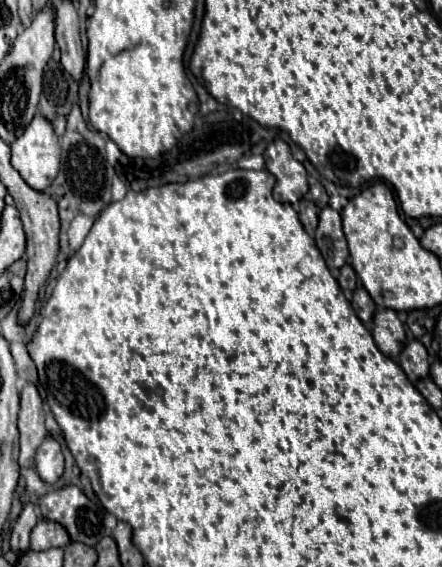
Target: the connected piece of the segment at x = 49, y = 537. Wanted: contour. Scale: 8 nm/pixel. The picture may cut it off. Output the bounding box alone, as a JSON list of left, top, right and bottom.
[30,521,70,551]

